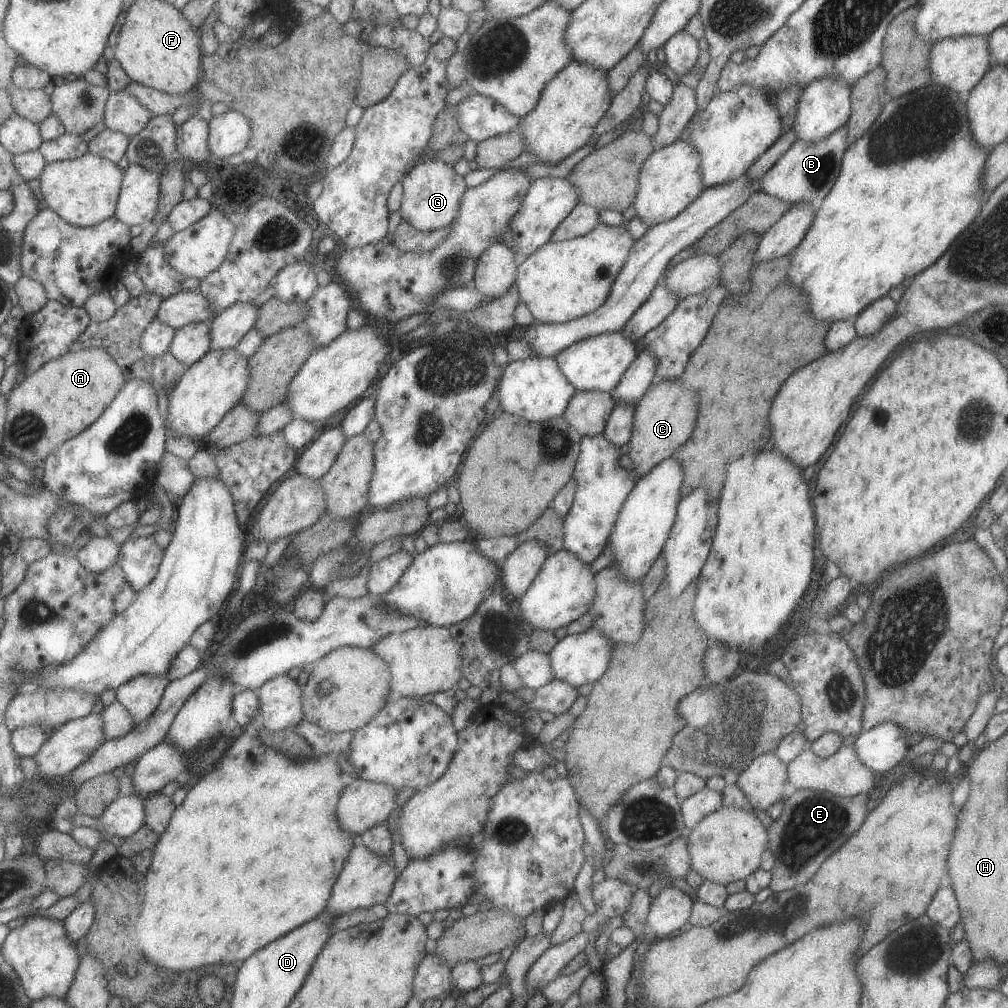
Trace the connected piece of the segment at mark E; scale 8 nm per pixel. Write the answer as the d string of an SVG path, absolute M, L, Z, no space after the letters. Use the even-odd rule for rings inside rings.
M796 789L789 798L784 799L780 816L766 828L767 848L774 858L769 890L774 894L811 880L821 862L843 842L847 842L847 838L861 826L867 814L867 800L866 793L838 797L813 789Z

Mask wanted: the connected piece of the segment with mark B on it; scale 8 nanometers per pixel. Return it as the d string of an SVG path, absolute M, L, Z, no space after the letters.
M843 125L815 142L795 139L787 152L760 178L760 190L790 204L810 202L817 210L839 176L842 156L848 146L847 131L847 125Z

